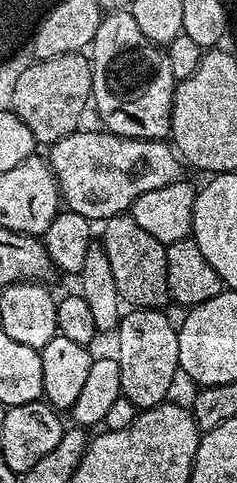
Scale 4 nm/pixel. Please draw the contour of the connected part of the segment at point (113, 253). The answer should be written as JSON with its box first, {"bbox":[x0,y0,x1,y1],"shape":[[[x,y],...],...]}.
{"bbox":[100,213,169,309],"shape":[[[131,213],[116,214],[104,223],[100,246],[110,262],[110,270],[118,287],[121,301],[133,309],[161,309],[169,303],[166,280],[166,250],[162,243],[143,231],[133,220]]]}

